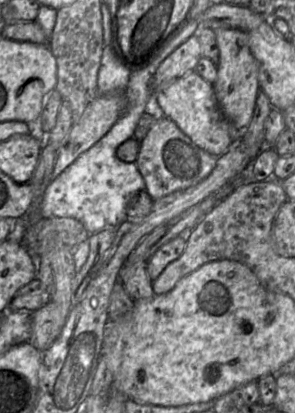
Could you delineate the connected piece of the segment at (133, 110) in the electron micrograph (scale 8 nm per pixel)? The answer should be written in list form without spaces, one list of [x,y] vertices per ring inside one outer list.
[[[199,19],[191,20],[167,42],[145,66],[131,70],[125,89],[127,107],[111,129],[91,148],[82,153],[61,174],[54,178],[43,194],[41,217],[72,217],[83,223],[90,235],[104,229],[116,229],[126,220],[126,203],[131,194],[145,190],[144,180],[136,163],[125,163],[116,156],[117,148],[133,138],[142,114],[152,106],[152,79],[160,63],[179,45],[200,30]]]

